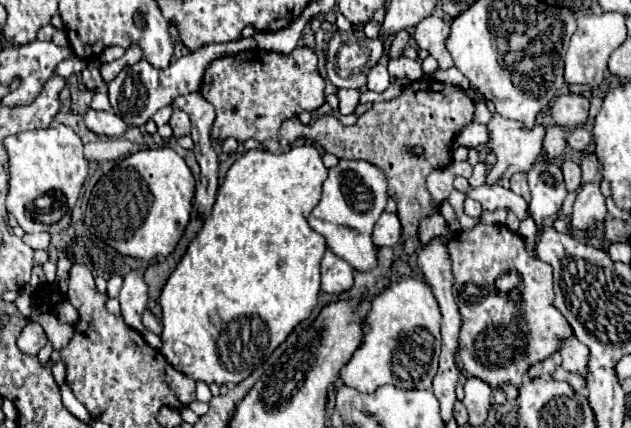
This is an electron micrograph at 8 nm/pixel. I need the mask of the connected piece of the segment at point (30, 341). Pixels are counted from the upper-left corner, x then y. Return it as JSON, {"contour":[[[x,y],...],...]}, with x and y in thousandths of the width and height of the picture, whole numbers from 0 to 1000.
{"contour":[[[48,743],[41,748],[41,762],[35,766],[35,776],[32,776],[29,794],[25,794],[29,813],[32,813],[38,827],[51,827],[51,832],[57,832],[60,818],[73,808],[73,799],[76,799],[76,794],[73,794],[73,780],[70,780],[67,762],[63,762],[60,752],[48,748]]]}

